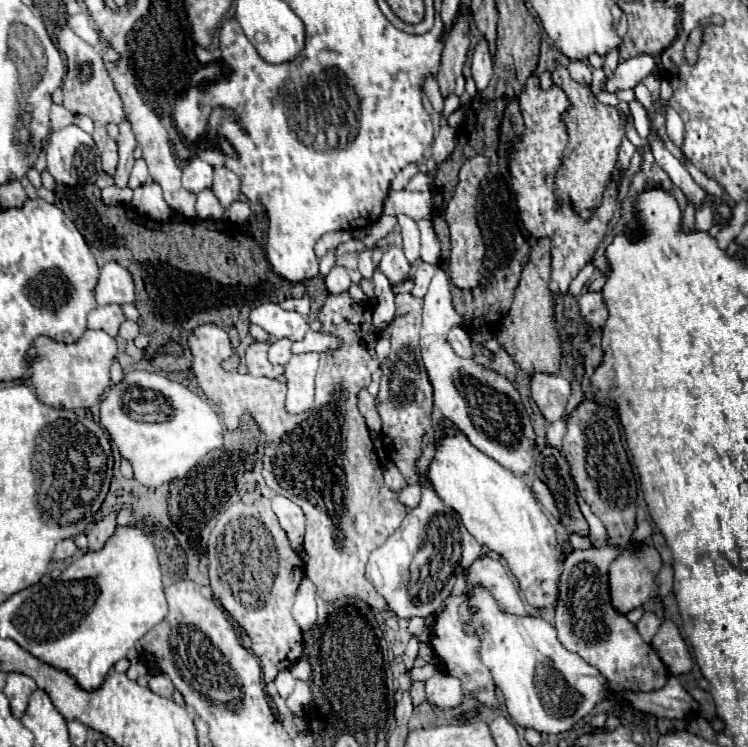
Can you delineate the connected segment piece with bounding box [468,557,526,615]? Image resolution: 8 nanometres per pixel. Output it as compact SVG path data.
M480 557L470 565L470 577L468 577L468 589L476 583L482 583L498 601L498 605L506 613L524 615L526 607L518 595L518 589L514 587L514 581L510 579L508 569L490 557Z

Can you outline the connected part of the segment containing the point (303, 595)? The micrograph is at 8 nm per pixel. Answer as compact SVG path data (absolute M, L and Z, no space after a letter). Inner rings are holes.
M304 577L298 587L296 603L292 607L292 617L300 625L302 633L316 625L316 587L308 577Z

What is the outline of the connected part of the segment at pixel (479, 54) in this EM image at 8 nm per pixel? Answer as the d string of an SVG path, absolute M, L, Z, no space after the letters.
M484 37L478 39L478 43L472 51L472 77L476 81L478 91L482 91L492 79L492 53L490 53L488 41Z

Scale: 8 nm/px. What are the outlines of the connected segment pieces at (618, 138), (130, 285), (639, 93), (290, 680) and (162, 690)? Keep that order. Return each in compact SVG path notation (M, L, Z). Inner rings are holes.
M556 65L556 69L552 71L552 81L562 87L572 101L570 111L564 115L568 127L568 147L556 175L556 195L560 201L572 203L582 217L590 217L590 209L596 209L600 205L602 193L616 165L620 143L626 137L626 117L616 107L602 105L594 97L590 85L574 81L568 69L562 65Z
M106 263L100 267L94 297L98 305L134 303L134 281L130 271L118 263Z
M638 83L636 87L634 87L634 95L636 95L636 99L648 109L648 111L654 111L654 103L652 103L652 97L650 97L650 91L642 85L642 83Z
M282 669L282 671L278 673L278 677L274 679L274 683L276 683L276 687L278 687L280 697L284 697L284 699L286 699L286 697L292 693L292 689L294 689L294 677L290 675L288 669Z
M152 675L150 677L150 681L148 681L148 687L156 693L156 695L160 695L160 697L172 697L172 691L174 691L174 685L172 685L172 681L166 677L166 675Z

